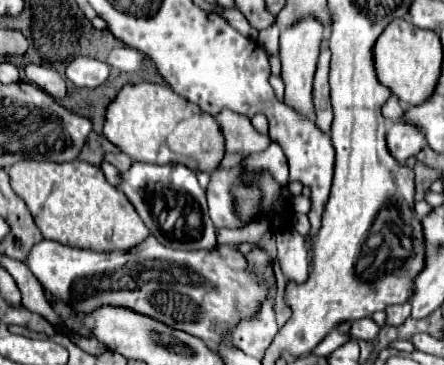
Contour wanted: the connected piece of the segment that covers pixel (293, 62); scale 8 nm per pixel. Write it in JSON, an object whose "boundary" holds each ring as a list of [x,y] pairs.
{"boundary":[[[303,17],[301,21],[289,25],[281,31],[281,49],[279,59],[283,65],[283,83],[285,83],[285,103],[293,107],[295,111],[301,111],[301,115],[313,113],[313,69],[319,57],[321,41],[323,41],[325,27],[317,17]]]}

